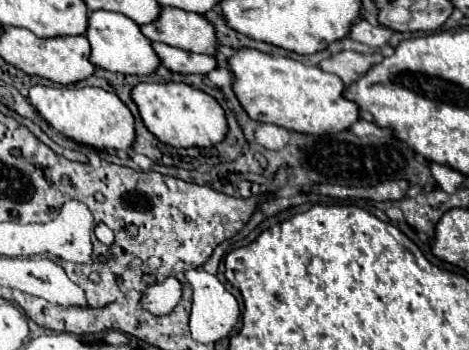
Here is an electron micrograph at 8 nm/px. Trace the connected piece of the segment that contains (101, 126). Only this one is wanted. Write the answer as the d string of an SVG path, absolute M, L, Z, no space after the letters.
M34 85L28 95L38 113L64 137L96 149L130 149L136 139L134 117L118 95L98 87L42 87Z

